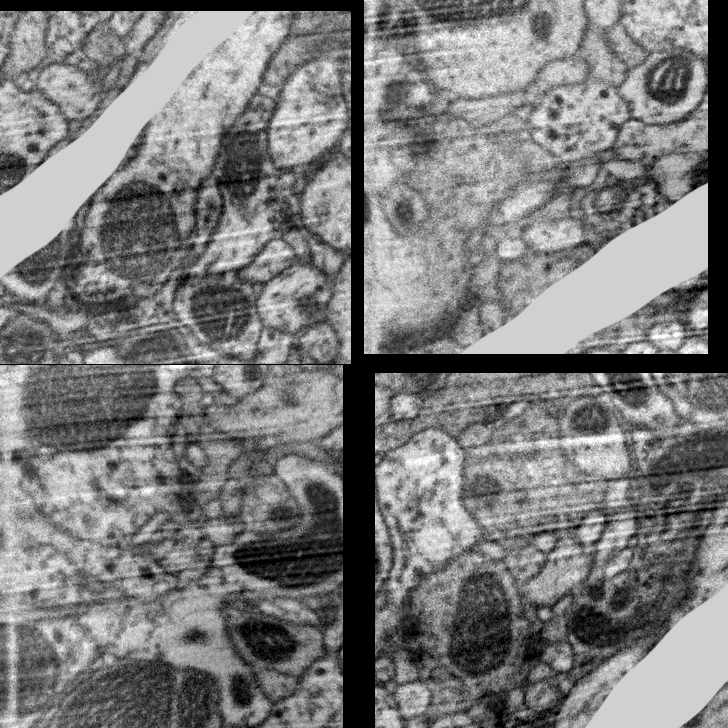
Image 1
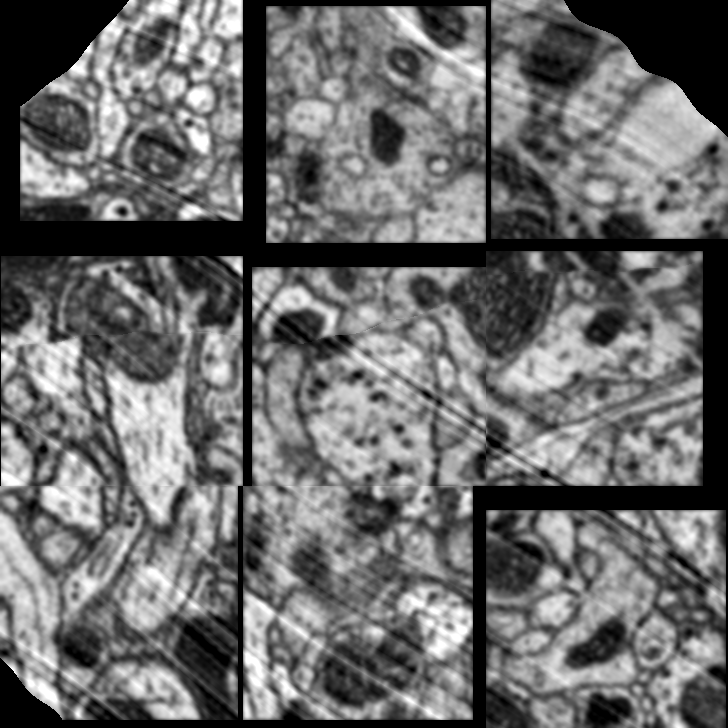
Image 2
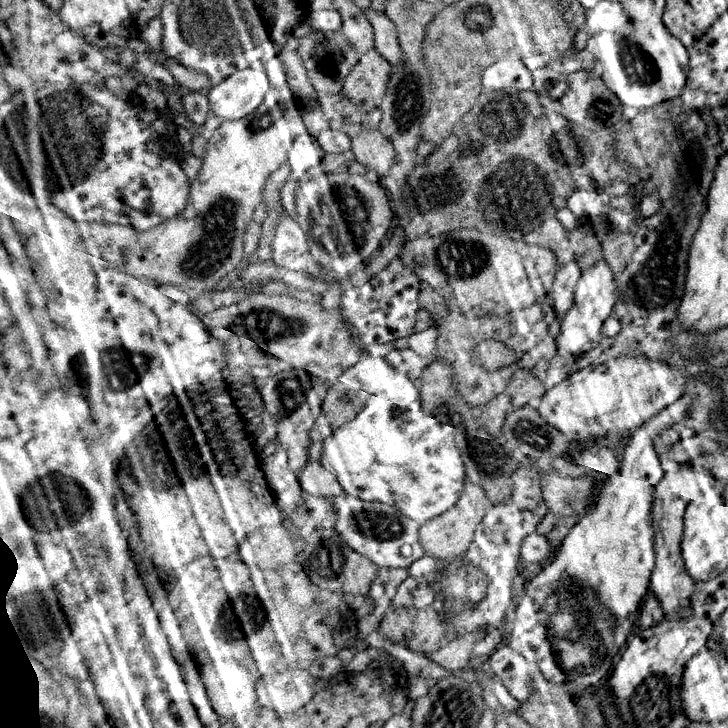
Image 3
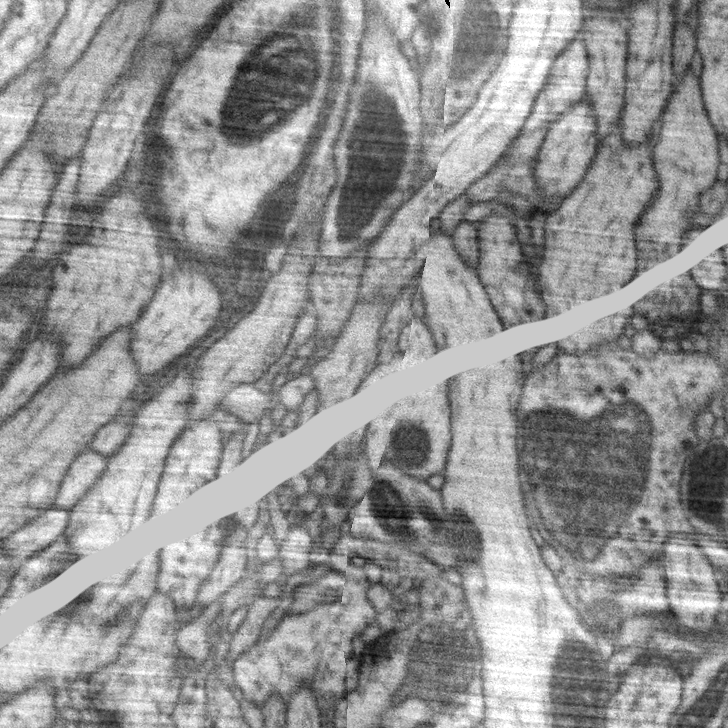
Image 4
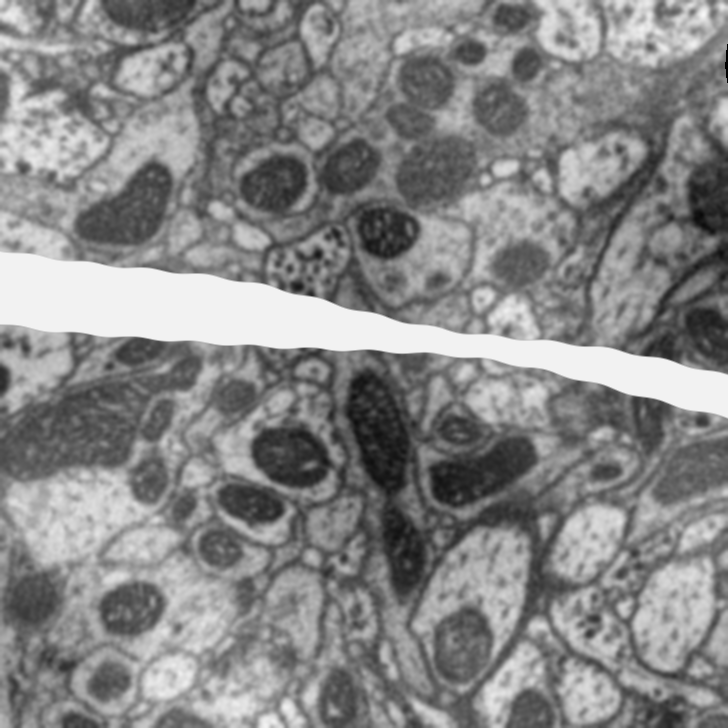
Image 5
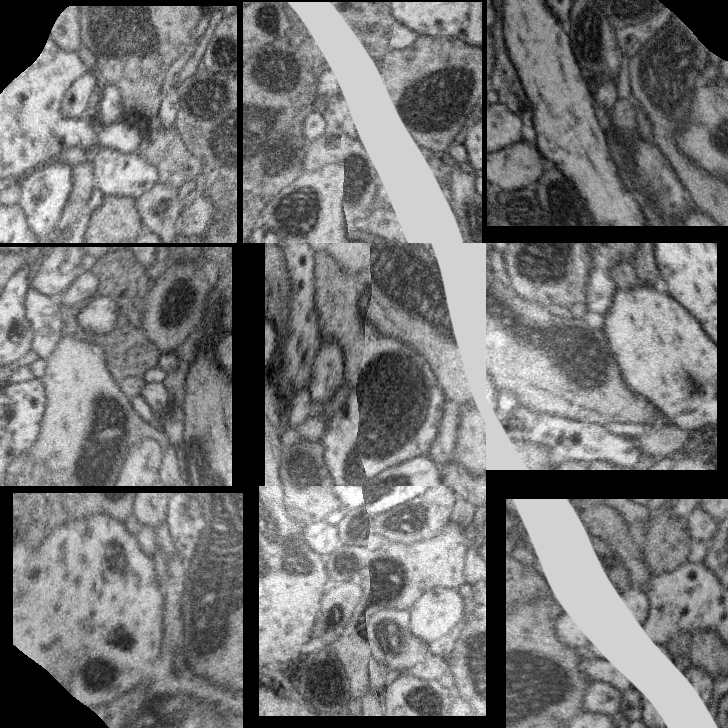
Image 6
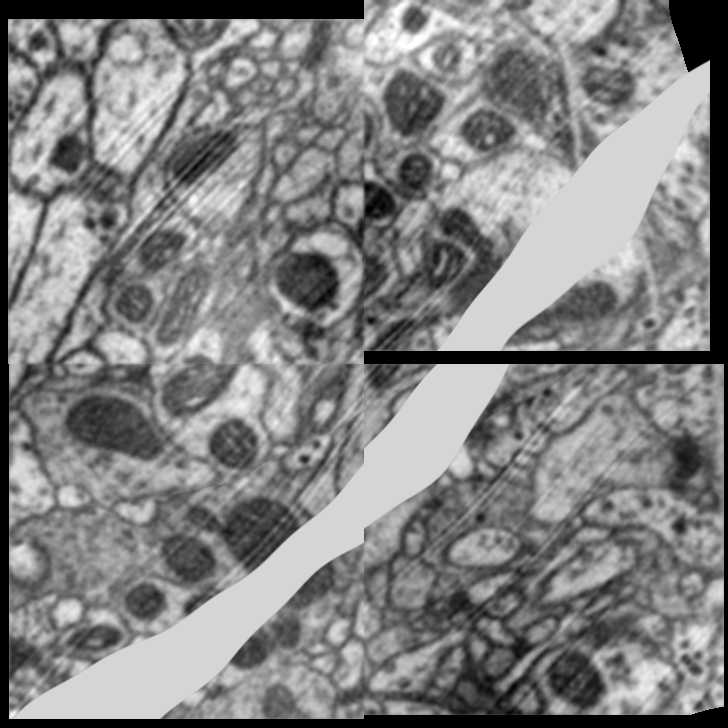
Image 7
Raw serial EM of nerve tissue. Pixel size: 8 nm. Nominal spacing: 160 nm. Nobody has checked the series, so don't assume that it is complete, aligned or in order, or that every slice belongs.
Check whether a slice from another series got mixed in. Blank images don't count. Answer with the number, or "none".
4

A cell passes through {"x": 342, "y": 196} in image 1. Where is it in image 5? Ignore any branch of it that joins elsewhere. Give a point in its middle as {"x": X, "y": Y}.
{"x": 677, "y": 610}

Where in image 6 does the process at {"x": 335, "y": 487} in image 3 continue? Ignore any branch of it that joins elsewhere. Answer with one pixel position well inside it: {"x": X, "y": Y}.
{"x": 323, "y": 533}

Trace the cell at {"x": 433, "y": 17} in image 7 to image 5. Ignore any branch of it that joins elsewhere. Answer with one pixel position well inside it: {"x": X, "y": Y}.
{"x": 172, "y": 677}

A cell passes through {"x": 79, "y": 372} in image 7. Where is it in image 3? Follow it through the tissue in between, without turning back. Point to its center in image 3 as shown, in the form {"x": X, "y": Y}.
{"x": 579, "y": 343}

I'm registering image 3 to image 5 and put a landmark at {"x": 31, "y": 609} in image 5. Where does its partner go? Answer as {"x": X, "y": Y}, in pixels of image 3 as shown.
{"x": 152, "y": 600}

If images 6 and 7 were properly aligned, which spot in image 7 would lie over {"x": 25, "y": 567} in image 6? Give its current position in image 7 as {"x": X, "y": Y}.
{"x": 710, "y": 438}

